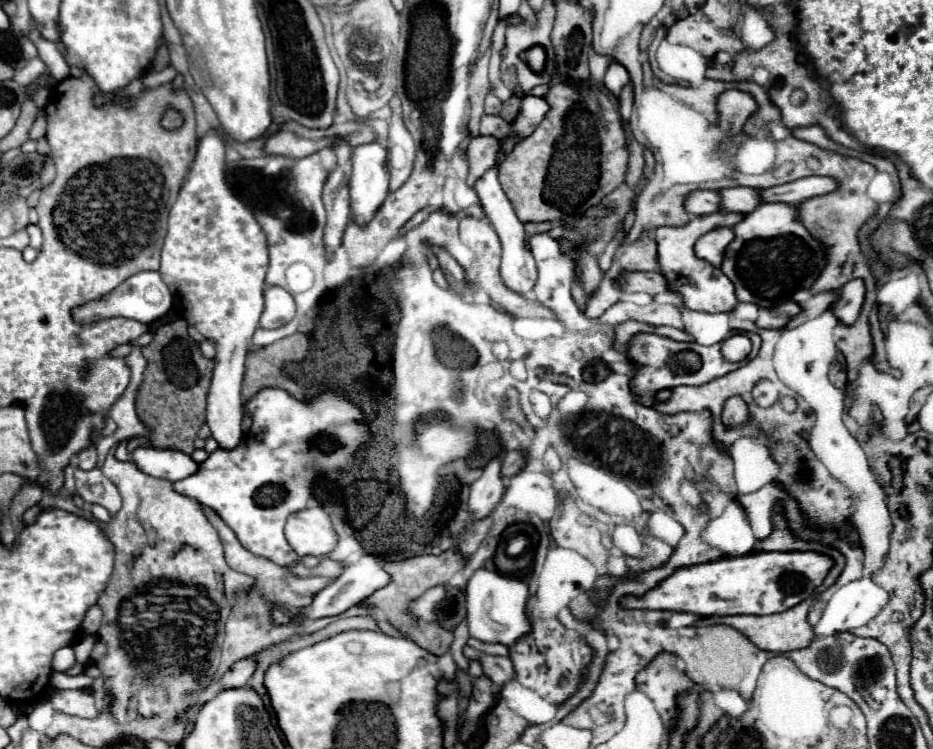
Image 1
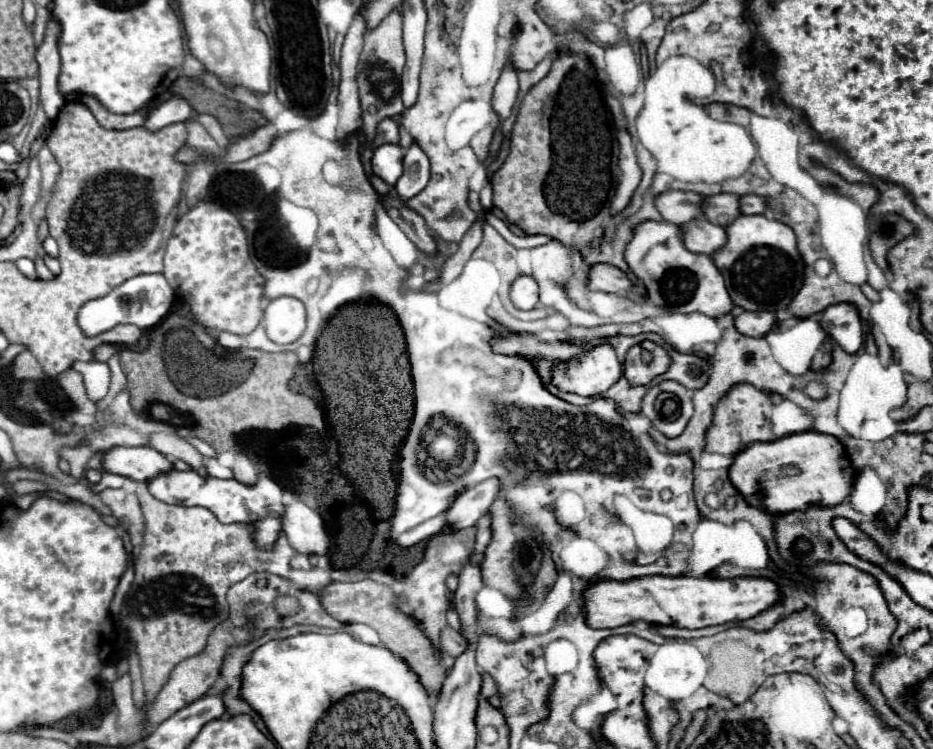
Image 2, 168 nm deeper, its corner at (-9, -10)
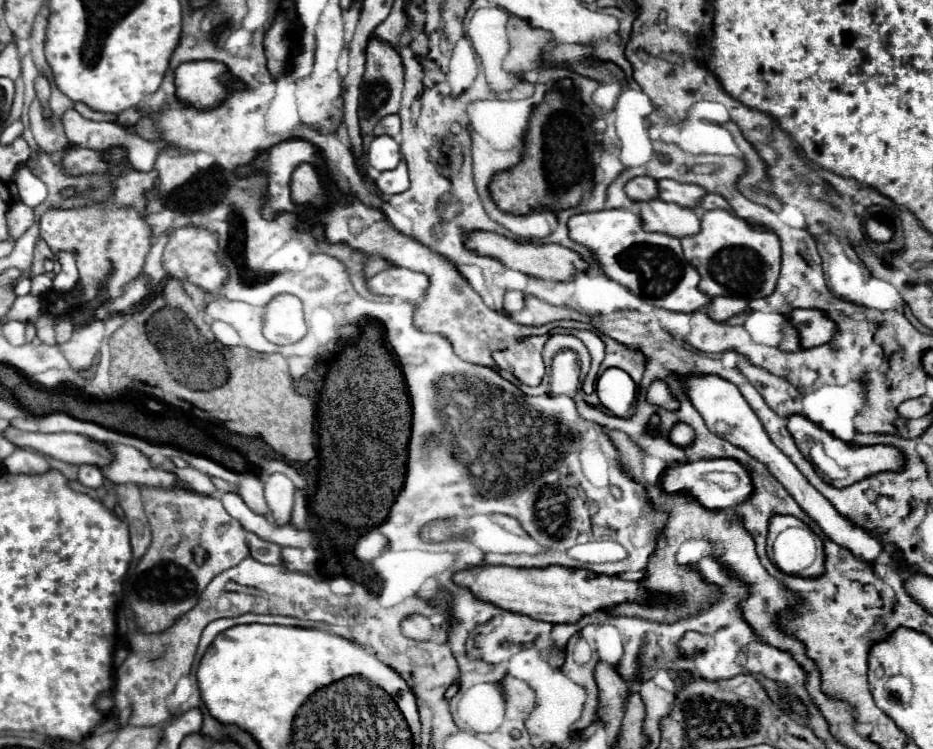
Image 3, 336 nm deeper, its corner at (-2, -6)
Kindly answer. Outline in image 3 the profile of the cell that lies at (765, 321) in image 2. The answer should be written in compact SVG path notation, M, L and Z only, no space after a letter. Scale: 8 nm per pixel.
M725 295L711 297L711 303L707 303L707 315L711 315L711 319L715 319L715 321L723 321L745 309L747 309L747 303L743 299L725 297Z

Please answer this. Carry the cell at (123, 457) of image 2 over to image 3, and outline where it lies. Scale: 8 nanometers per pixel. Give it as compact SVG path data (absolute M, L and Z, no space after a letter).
M9 425L3 431L3 437L15 447L25 447L39 451L43 455L75 463L75 465L107 465L111 461L111 453L91 437L77 433L29 433Z

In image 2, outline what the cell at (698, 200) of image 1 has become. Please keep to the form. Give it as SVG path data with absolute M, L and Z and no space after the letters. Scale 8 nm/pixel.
M666 191L656 199L656 207L668 223L688 223L702 217L702 195L692 191Z

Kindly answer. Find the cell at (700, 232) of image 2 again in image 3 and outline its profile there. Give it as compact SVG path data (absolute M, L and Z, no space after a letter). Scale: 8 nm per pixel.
M661 199L639 201L637 205L645 231L659 231L679 239L699 231L699 215L693 209L685 209Z

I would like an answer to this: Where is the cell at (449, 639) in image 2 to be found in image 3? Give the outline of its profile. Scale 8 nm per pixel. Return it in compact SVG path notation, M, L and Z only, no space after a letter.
M409 615L401 621L401 631L405 637L427 641L433 633L433 623L425 615Z

